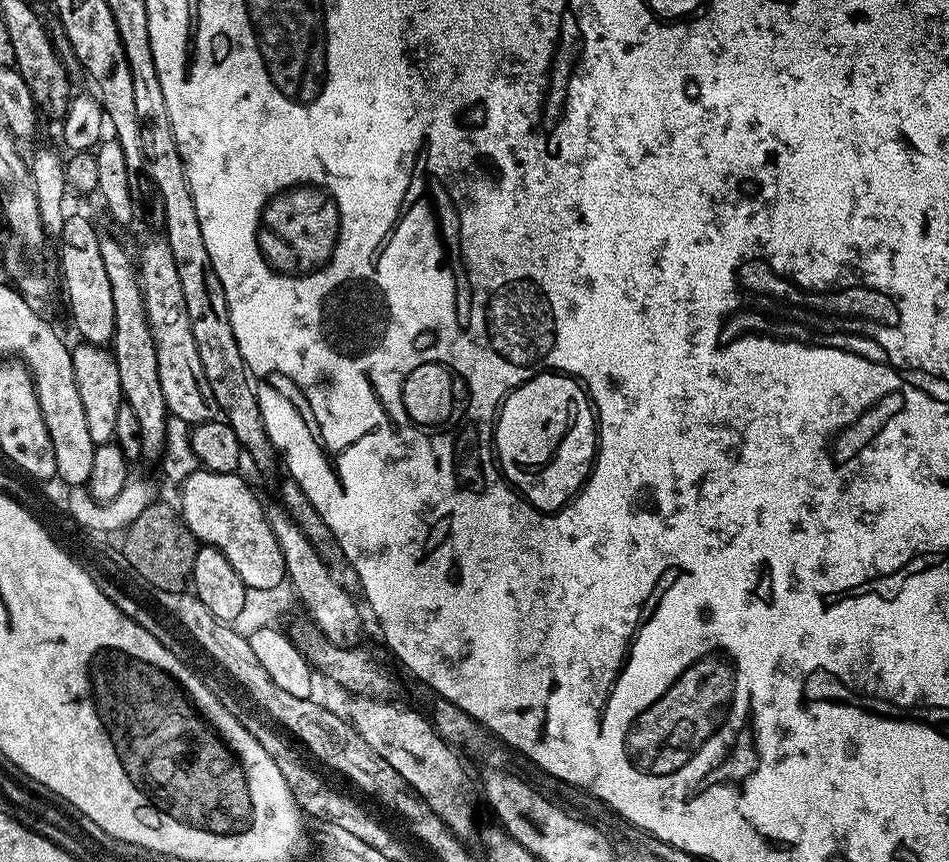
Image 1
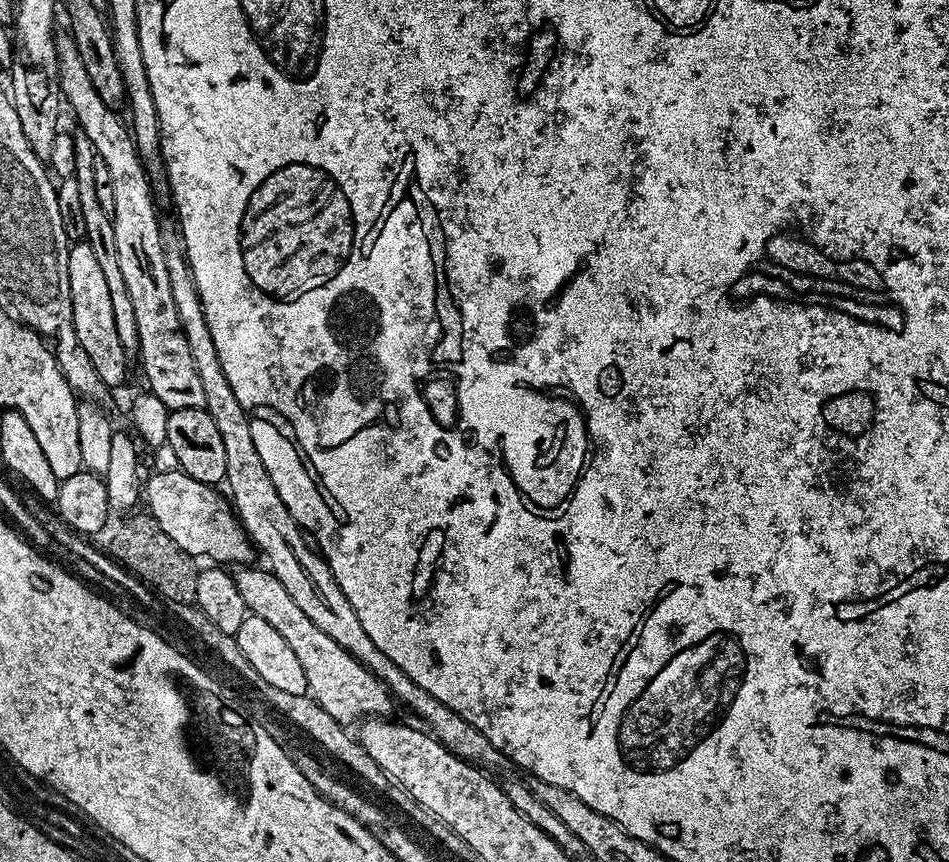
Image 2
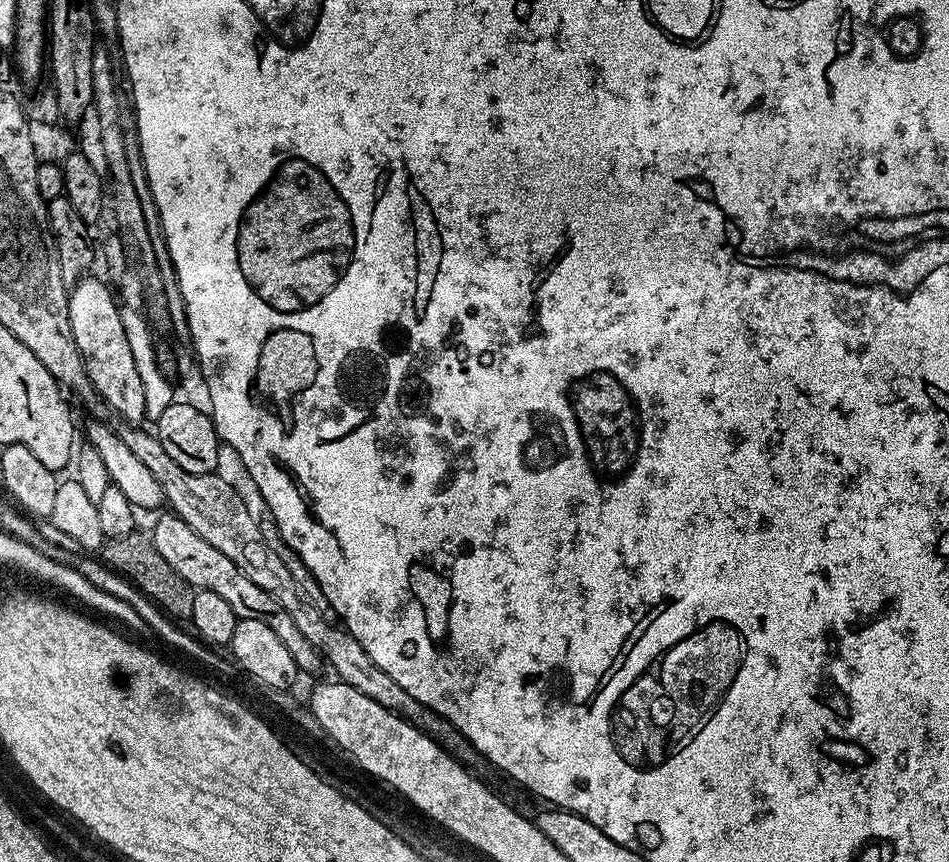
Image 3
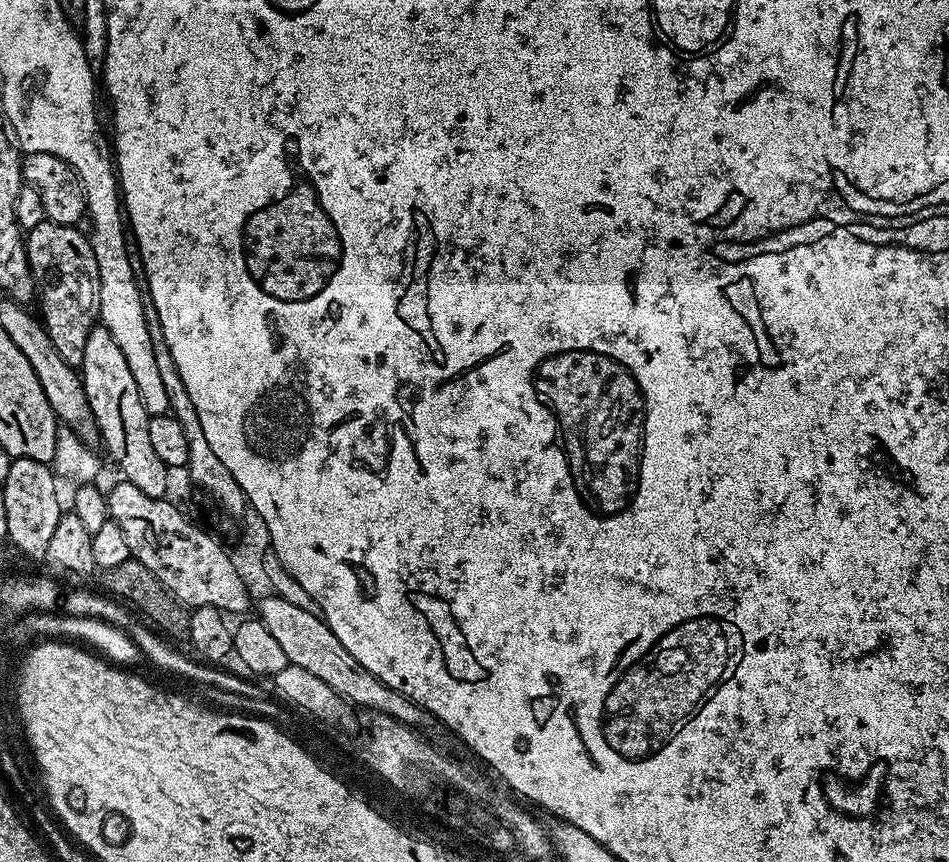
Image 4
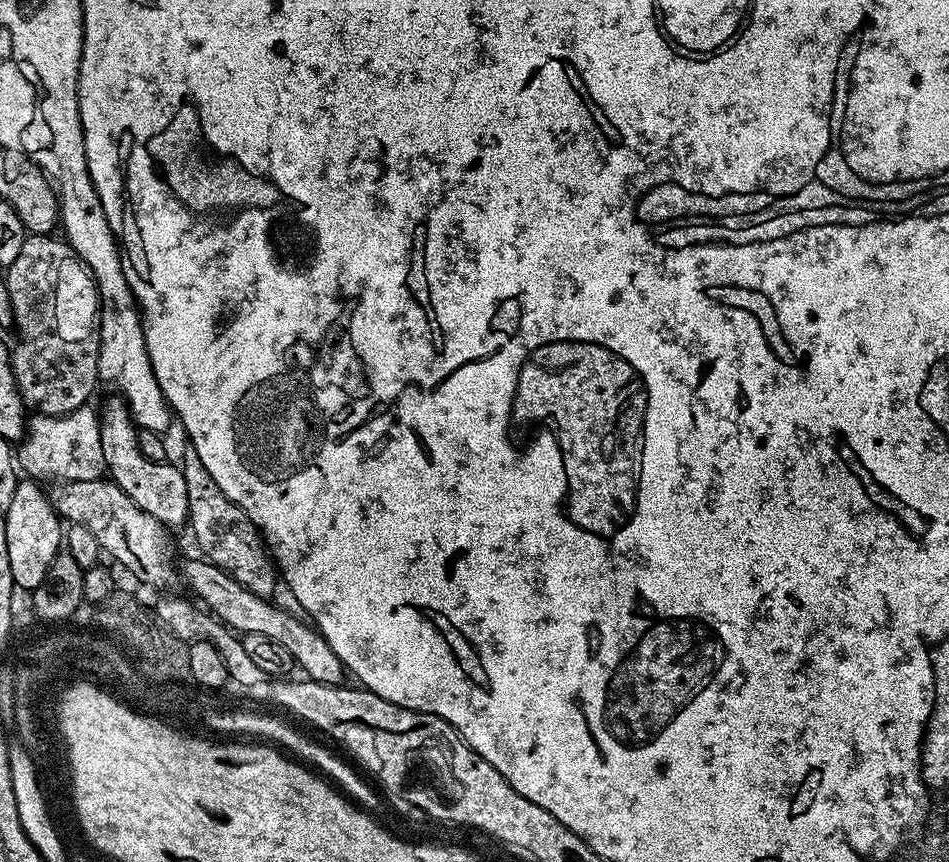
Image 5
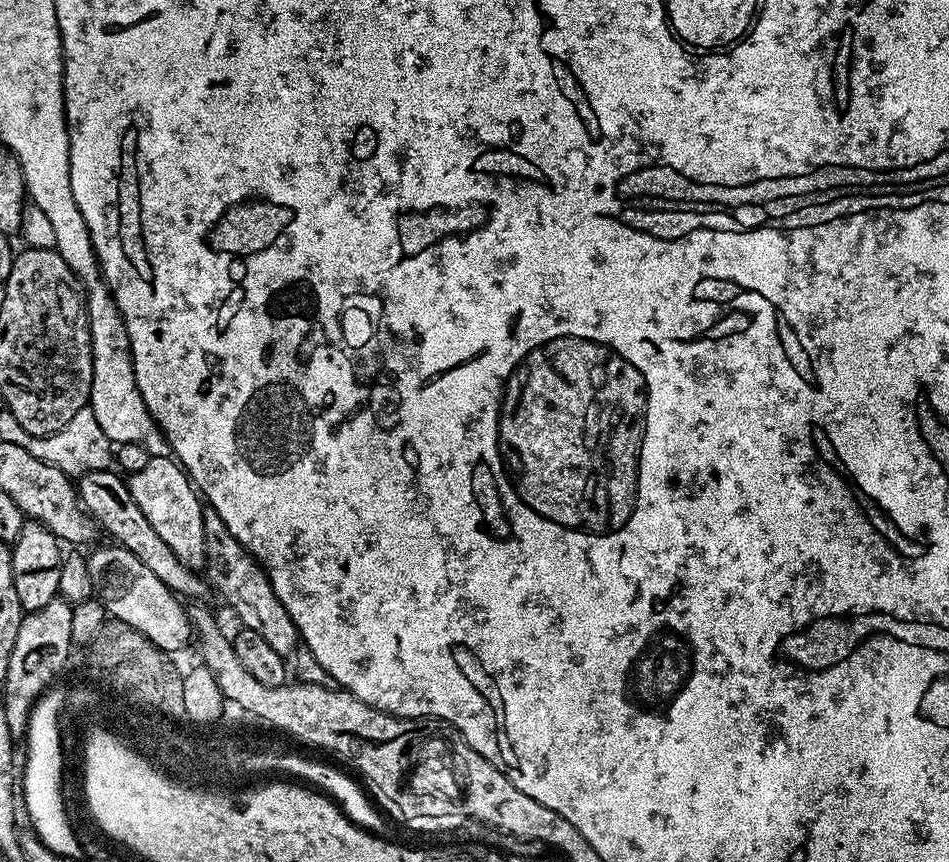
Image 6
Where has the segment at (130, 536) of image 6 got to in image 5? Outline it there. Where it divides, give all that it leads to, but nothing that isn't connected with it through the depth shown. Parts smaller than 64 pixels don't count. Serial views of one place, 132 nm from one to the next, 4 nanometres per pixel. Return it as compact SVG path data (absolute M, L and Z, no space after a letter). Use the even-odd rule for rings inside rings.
M197 558L197 560L183 561L182 580L188 583L188 588L193 592L191 595L207 611L211 612L217 620L228 625L233 632L243 634L266 634L266 638L274 638L274 642L279 642L290 650L292 659L297 669L301 668L303 675L310 680L316 680L319 684L335 684L337 686L345 683L346 669L338 654L330 650L330 642L321 632L317 632L311 623L303 619L295 620L284 608L279 608L276 604L271 604L271 599L254 594L242 582L230 578L218 566L214 566L209 560Z

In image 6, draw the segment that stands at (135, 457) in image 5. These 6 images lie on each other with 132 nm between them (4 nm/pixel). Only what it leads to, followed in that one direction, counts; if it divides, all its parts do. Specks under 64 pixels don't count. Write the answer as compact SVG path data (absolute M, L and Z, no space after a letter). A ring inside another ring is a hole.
M153 456L143 470L138 470L138 474L128 476L126 483L134 502L138 502L138 510L142 510L142 514L146 514L150 526L154 526L154 530L158 530L162 542L166 542L166 546L170 546L170 550L174 550L174 554L178 554L178 558L182 558L182 562L186 566L197 570L203 569L206 564L204 560L206 554L206 530L204 529L206 508L197 489L188 479L188 473L180 467L175 459L166 456Z

